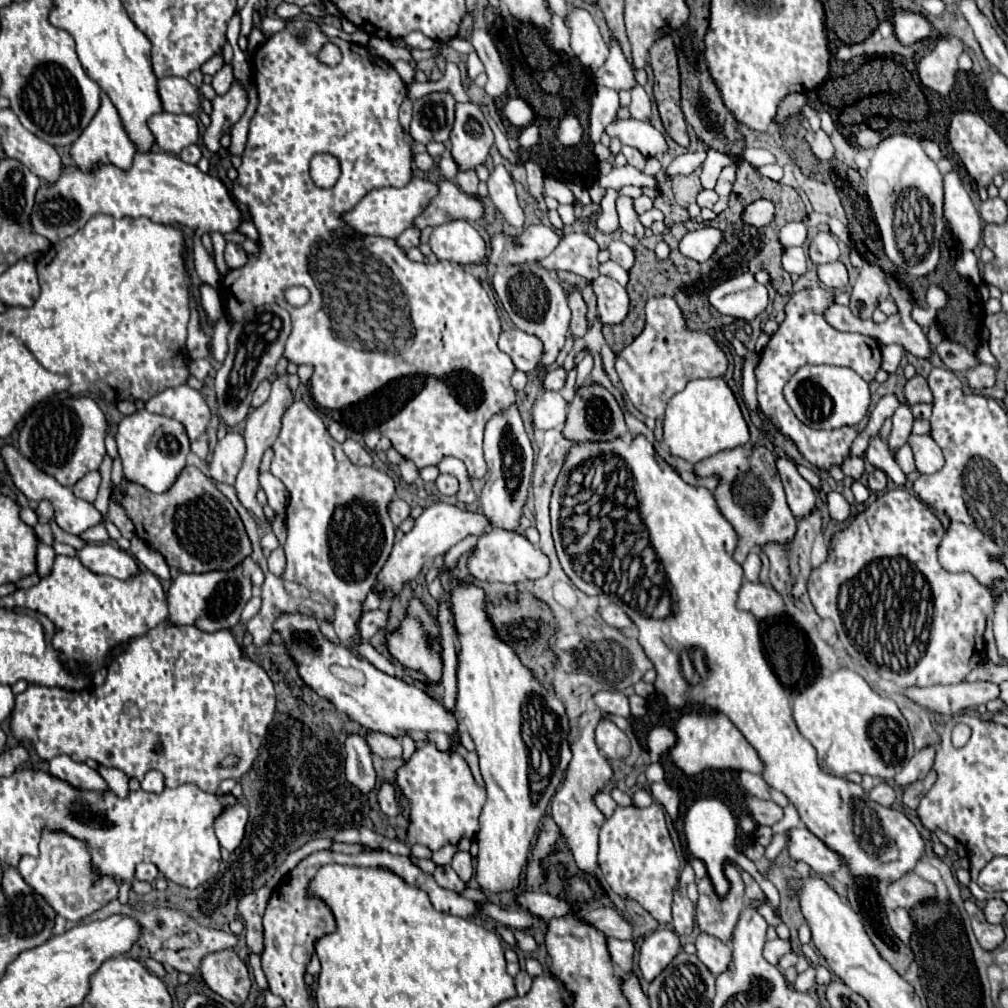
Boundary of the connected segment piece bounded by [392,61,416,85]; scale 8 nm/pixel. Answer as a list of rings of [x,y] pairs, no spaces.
[[[396,61],[394,65],[392,65],[394,69],[396,69],[396,73],[402,77],[402,81],[406,83],[406,85],[412,85],[414,83],[414,69],[412,69],[412,65],[408,65],[406,61]]]

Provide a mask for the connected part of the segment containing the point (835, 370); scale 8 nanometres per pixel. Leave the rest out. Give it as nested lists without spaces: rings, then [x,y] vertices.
[[[804,365],[784,385],[786,403],[794,415],[812,429],[838,429],[844,425],[858,425],[870,405],[868,383],[848,367],[832,365]]]

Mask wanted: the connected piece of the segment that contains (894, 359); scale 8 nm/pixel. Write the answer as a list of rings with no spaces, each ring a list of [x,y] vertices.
[[[886,345],[882,349],[882,369],[886,369],[888,373],[894,373],[894,369],[900,363],[902,353],[904,353],[904,349],[900,345]]]

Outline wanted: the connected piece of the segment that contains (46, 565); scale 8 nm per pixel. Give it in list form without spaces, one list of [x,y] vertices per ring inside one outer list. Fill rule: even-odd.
[[[40,543],[38,545],[38,553],[36,553],[36,563],[38,563],[38,575],[40,577],[46,577],[50,571],[52,571],[52,563],[54,563],[54,549],[50,545],[44,545]]]

